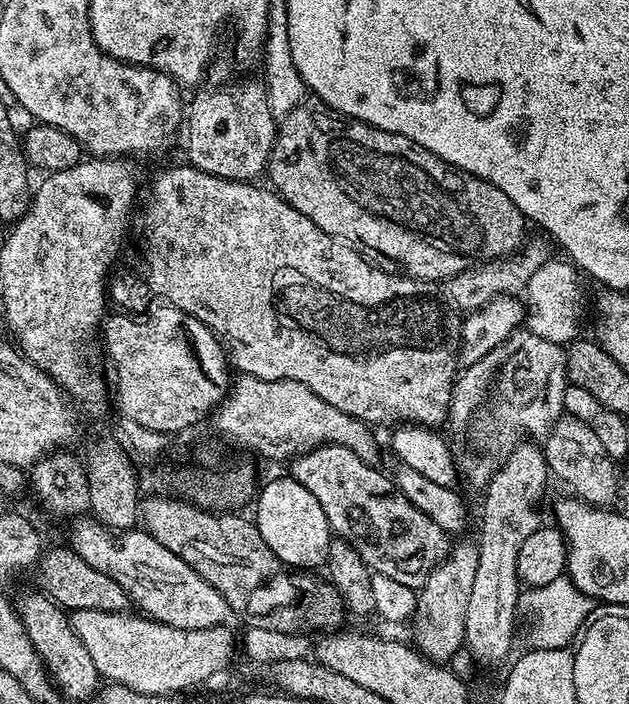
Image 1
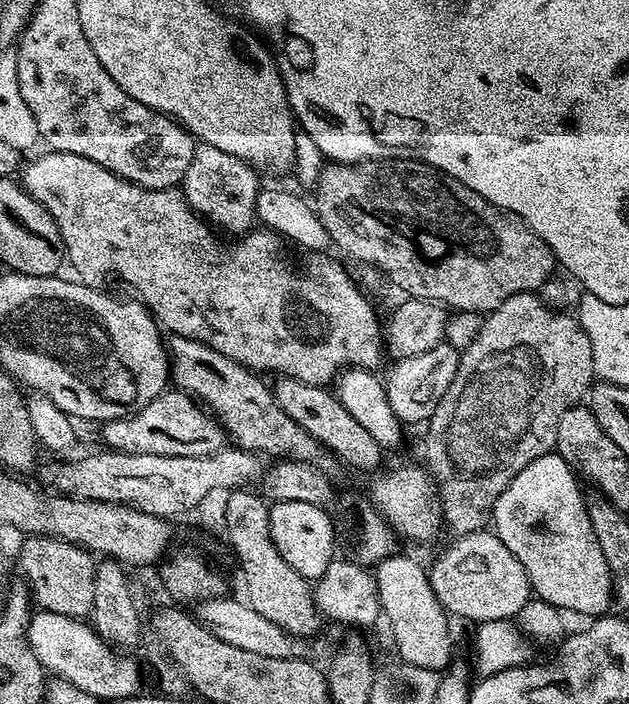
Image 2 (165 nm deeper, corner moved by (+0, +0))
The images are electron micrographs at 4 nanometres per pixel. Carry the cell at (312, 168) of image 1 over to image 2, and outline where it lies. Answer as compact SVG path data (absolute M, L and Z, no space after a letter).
M364 160L360 164L325 163L321 170L320 181L314 191L314 197L316 197L315 210L320 215L322 226L326 226L333 245L337 249L340 247L350 259L361 260L362 263L377 268L382 275L388 276L389 282L394 287L404 291L405 297L413 300L433 300L434 303L442 304L449 310L457 308L460 312L487 314L493 312L498 306L502 306L502 302L506 302L506 298L514 294L539 293L544 285L553 279L552 271L557 271L558 268L556 255L552 253L550 246L546 246L546 242L542 242L542 238L538 238L538 234L530 230L525 220L518 218L513 212L504 212L498 206L494 206L494 202L486 202L482 194L470 190L470 186L458 182L458 178L448 176L445 172L437 172L435 168L417 160Z

